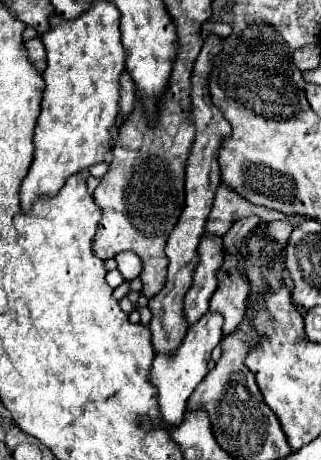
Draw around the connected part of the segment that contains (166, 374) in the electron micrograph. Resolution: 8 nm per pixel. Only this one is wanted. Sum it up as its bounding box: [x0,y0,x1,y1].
[154,311,224,425]

